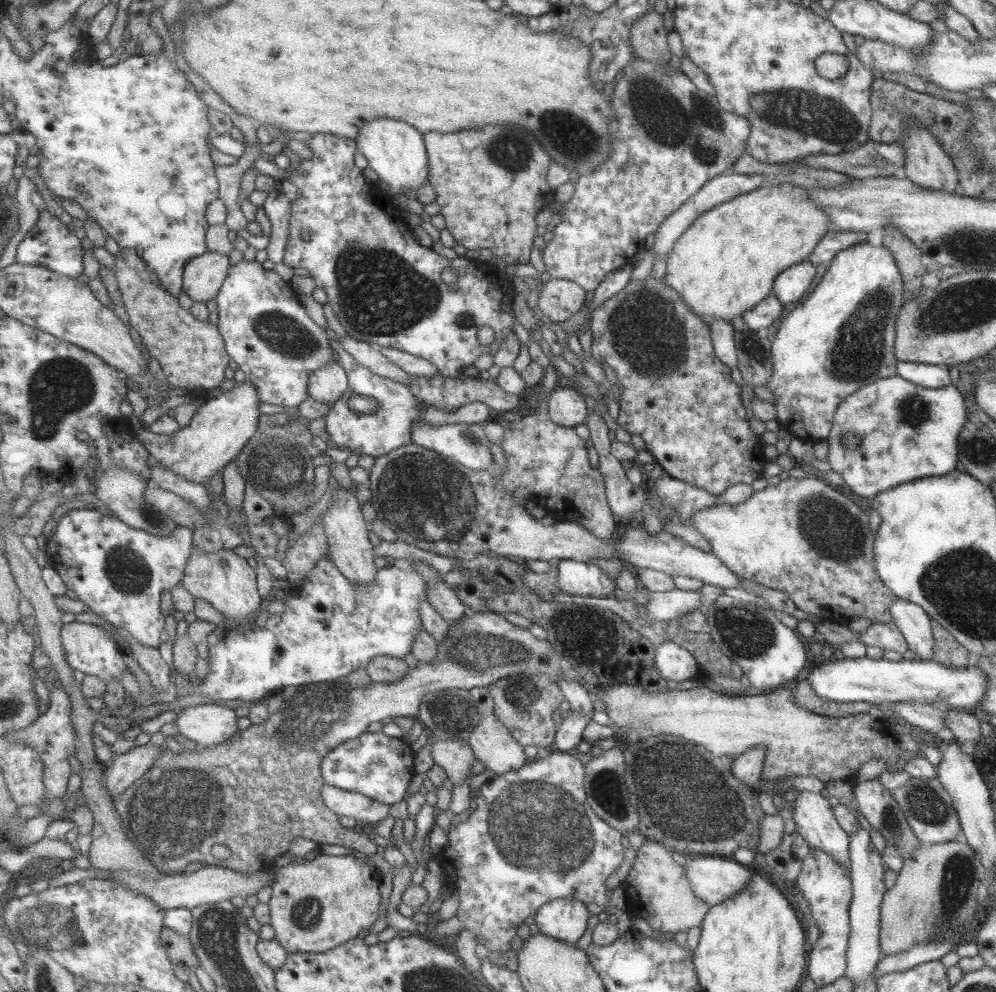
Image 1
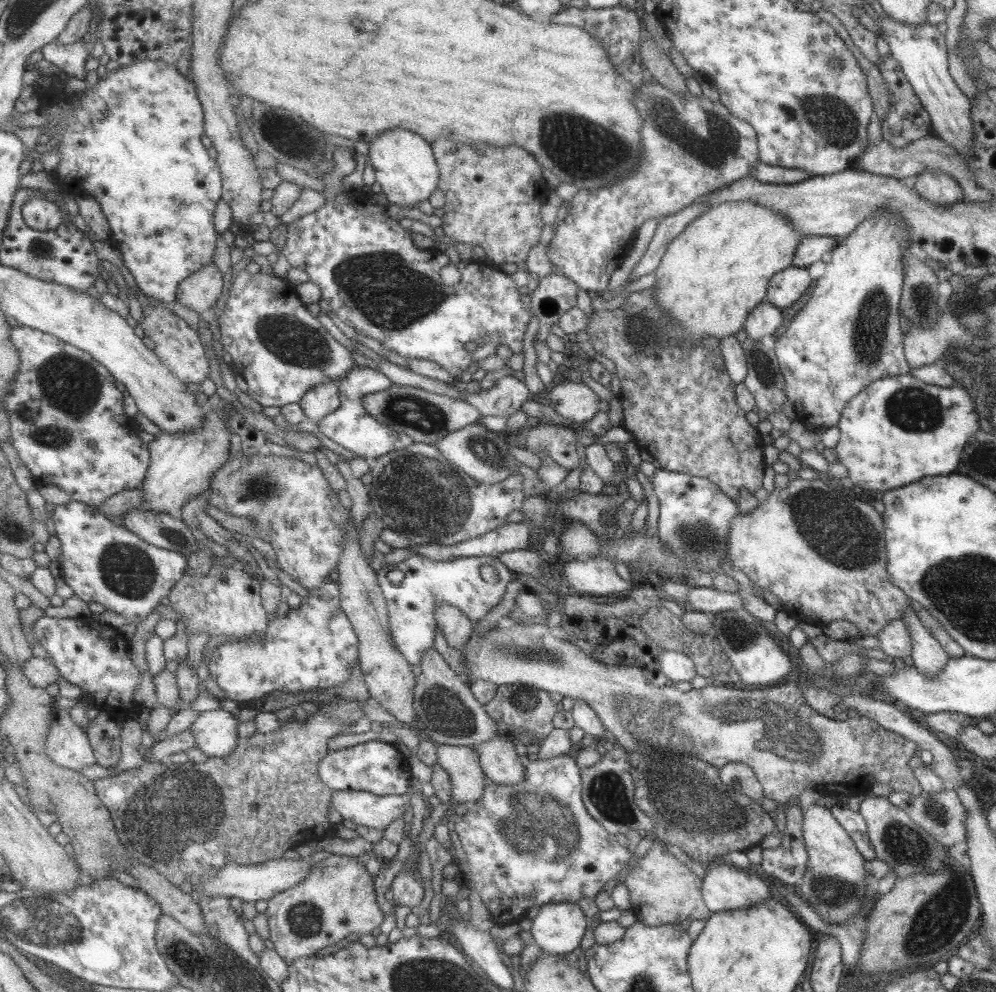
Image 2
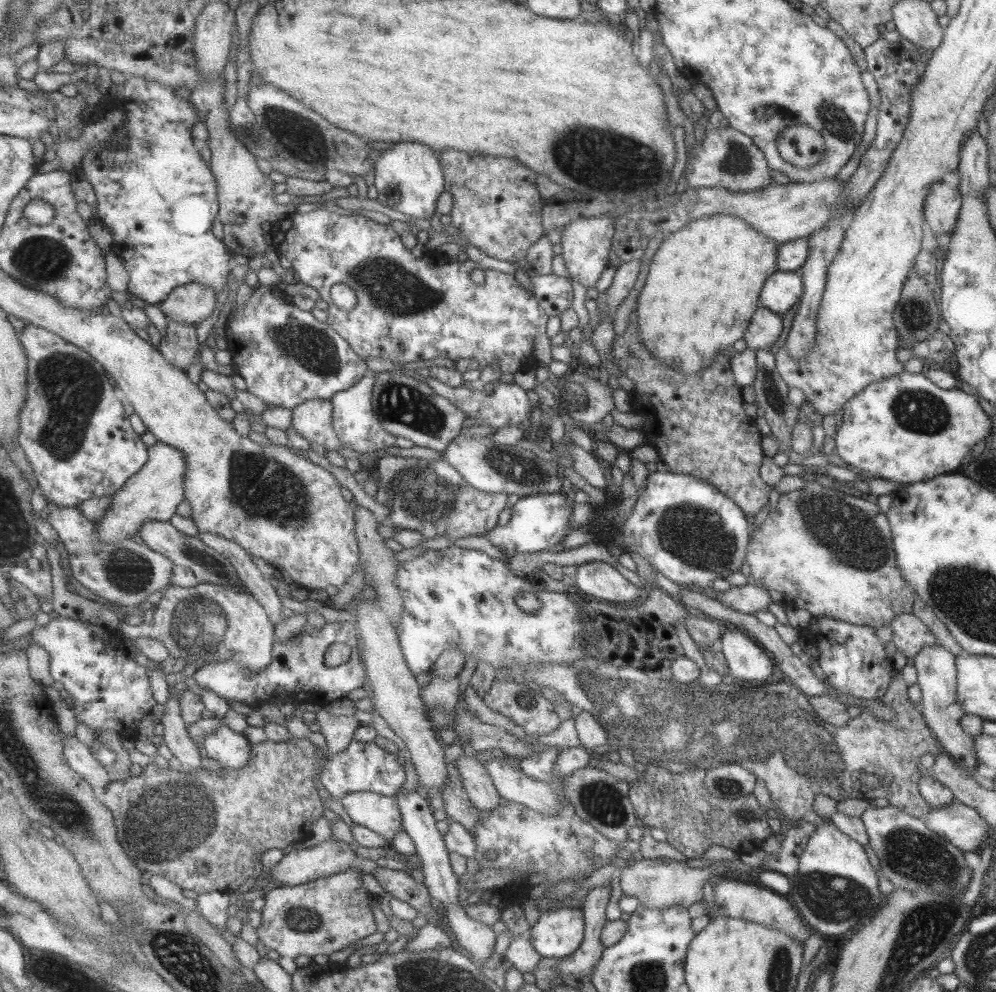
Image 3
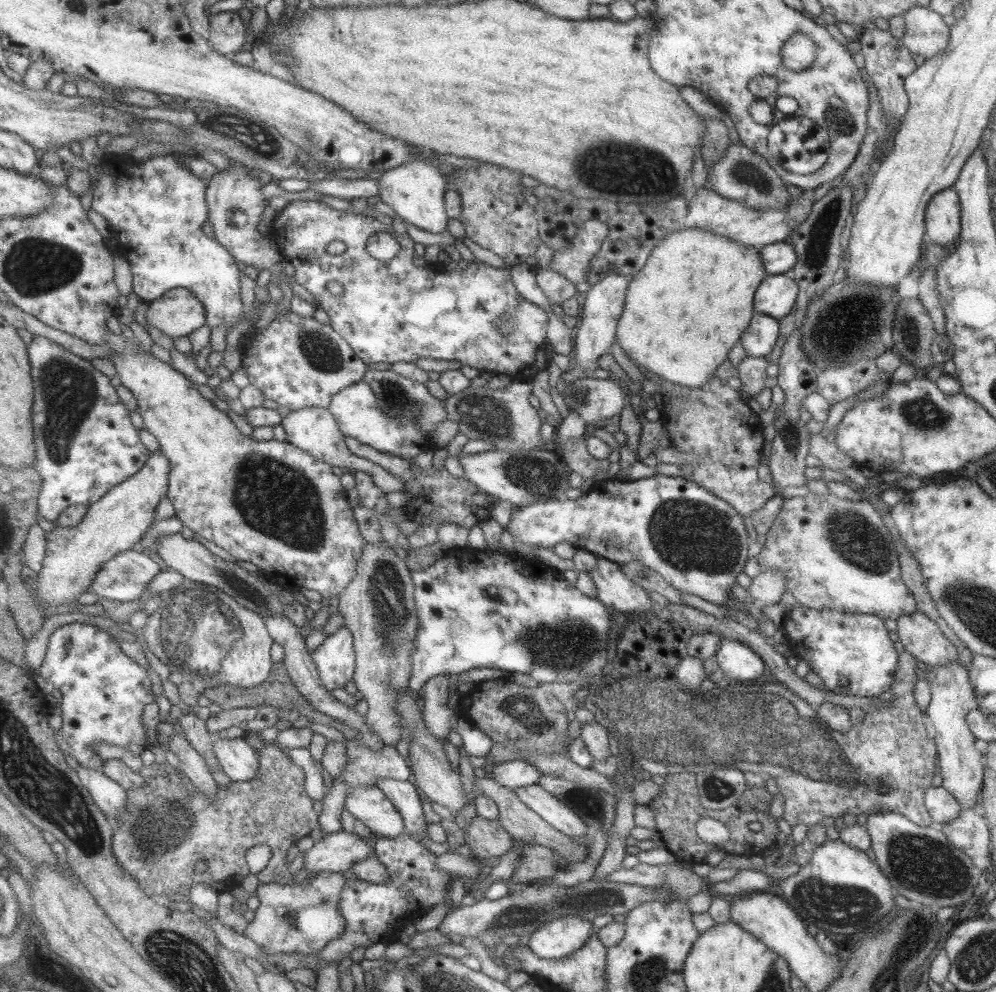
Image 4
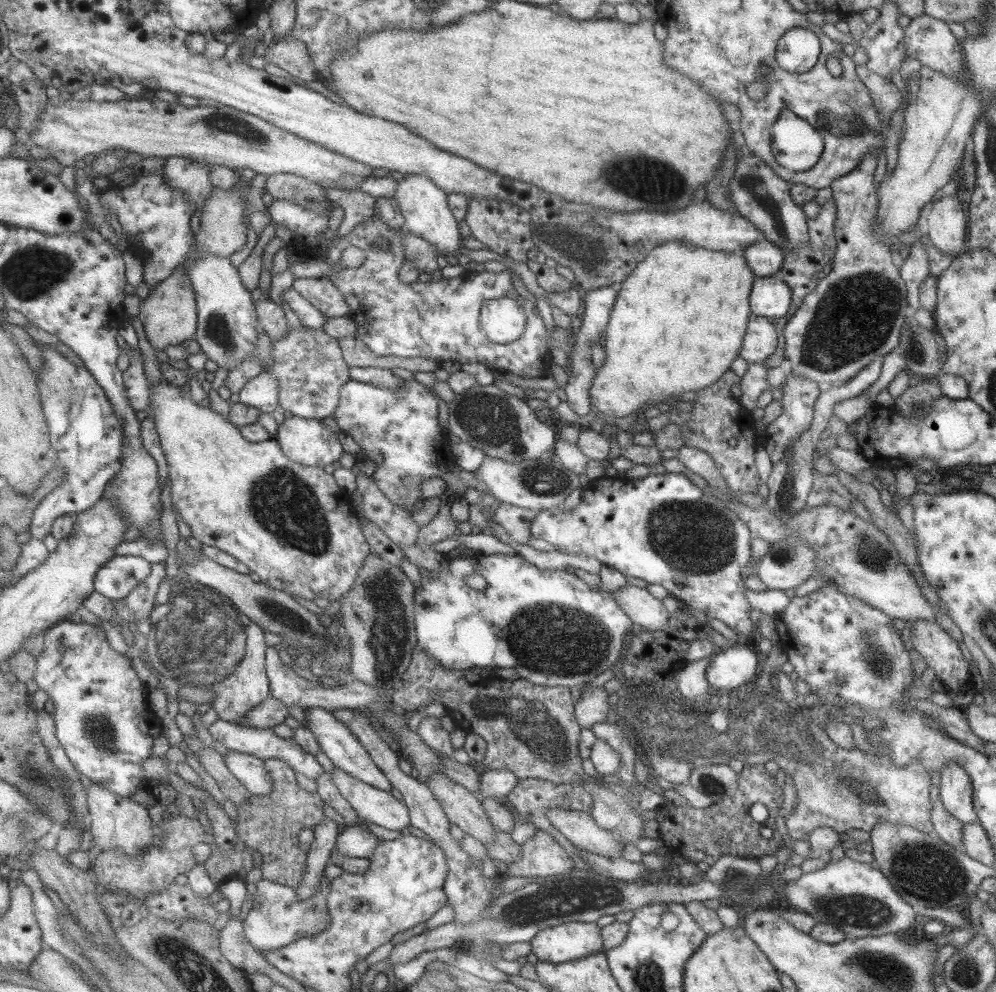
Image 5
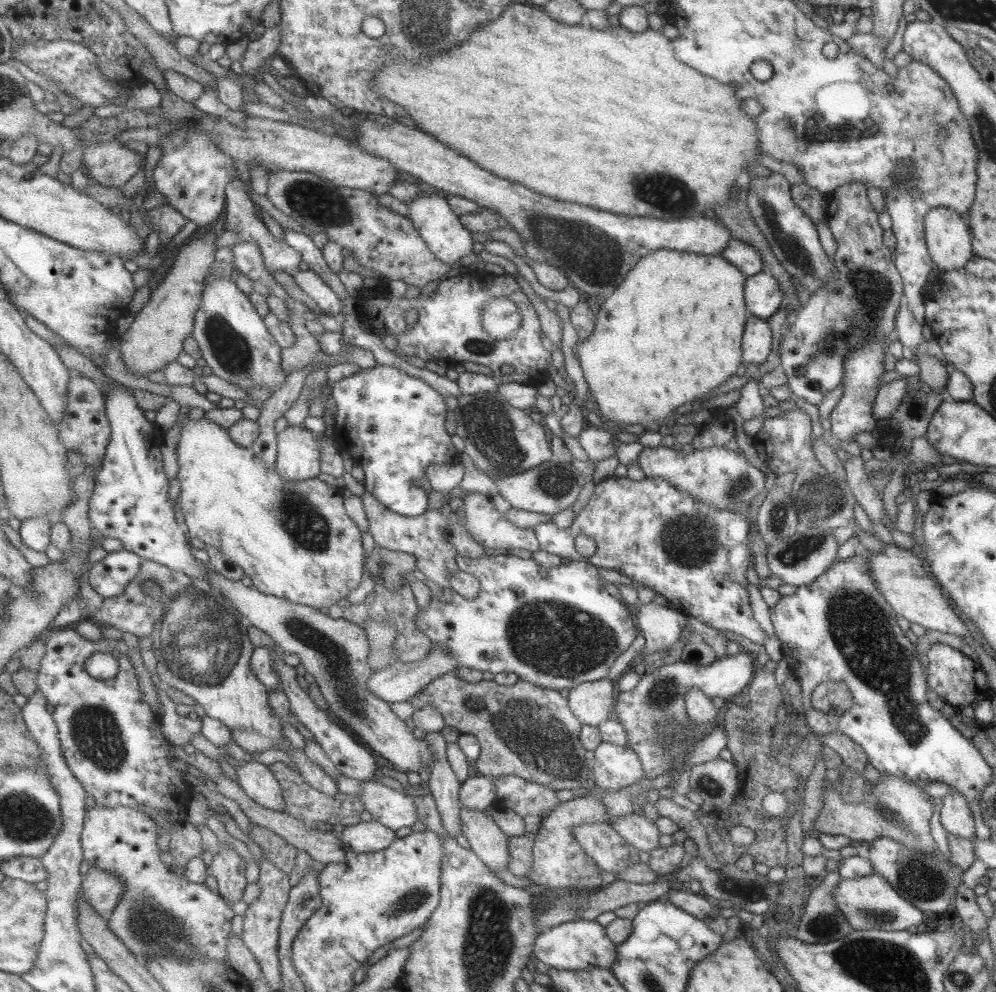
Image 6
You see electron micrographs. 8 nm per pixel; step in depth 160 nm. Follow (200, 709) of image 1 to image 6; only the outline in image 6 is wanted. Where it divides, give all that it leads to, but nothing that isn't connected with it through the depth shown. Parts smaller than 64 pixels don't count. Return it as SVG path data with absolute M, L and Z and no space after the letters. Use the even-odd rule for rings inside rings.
M256 761L242 762L236 767L239 784L257 804L278 811L285 811L285 793L270 765Z

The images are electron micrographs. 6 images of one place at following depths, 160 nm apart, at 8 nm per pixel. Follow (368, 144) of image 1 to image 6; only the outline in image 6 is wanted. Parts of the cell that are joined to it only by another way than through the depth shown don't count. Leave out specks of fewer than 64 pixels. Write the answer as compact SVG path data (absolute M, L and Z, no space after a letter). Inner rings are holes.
M423 193L407 205L408 217L412 225L437 260L450 265L453 262L459 263L463 256L471 254L471 234L464 226L461 226L458 216L449 208L446 197Z

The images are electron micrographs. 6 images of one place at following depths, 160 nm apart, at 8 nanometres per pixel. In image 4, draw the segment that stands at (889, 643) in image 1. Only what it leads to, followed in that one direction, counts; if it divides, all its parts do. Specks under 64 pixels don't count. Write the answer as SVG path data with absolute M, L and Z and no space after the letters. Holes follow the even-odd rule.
M919 611L896 619L899 642L921 667L941 667L957 662L957 652L941 629Z

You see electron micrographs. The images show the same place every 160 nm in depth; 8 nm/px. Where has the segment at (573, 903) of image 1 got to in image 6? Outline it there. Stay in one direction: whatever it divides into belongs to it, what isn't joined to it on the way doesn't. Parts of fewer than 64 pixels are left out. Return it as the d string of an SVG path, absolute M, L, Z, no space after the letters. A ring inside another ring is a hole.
M573 919L541 931L534 940L532 954L539 962L557 970L587 970L590 966L599 966L611 971L616 944L605 936L604 927L597 921Z

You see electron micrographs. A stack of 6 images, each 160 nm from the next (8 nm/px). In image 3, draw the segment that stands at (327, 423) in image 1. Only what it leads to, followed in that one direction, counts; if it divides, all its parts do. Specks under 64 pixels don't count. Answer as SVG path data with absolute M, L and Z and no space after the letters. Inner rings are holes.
M364 373L359 382L350 386L347 390L340 390L330 398L332 404L332 427L339 437L343 448L349 448L358 452L371 452L373 450L386 449L390 446L399 448L411 448L414 444L406 438L389 434L381 426L380 419L372 406L372 388L375 384L375 373Z

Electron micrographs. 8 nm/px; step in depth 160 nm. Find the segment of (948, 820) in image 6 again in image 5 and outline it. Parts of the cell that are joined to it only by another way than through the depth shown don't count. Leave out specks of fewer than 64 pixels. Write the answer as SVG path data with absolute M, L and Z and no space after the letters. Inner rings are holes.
M952 760L948 764L944 764L940 772L938 791L938 798L947 814L953 815L953 818L962 824L977 821L977 815L972 806L969 776Z

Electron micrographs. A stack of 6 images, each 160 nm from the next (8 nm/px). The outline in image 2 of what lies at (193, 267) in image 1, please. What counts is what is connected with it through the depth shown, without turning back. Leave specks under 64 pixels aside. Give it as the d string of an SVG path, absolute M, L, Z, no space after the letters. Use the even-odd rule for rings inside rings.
M212 262L180 284L177 301L200 315L207 315L223 296L223 275Z

